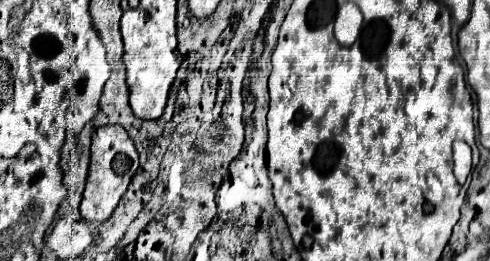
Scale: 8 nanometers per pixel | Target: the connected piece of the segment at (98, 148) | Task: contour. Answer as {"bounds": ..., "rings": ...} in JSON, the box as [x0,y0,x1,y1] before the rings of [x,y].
{"bounds":[82,127,138,223],"rings":[[[100,127],[96,129],[92,137],[92,157],[90,157],[90,169],[88,169],[88,181],[86,181],[86,191],[82,199],[82,217],[92,223],[92,221],[108,221],[110,215],[114,213],[118,201],[126,193],[134,173],[138,171],[138,153],[128,137],[128,133],[122,127]]]}

